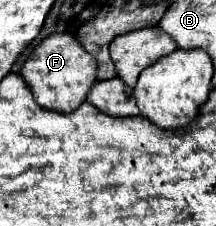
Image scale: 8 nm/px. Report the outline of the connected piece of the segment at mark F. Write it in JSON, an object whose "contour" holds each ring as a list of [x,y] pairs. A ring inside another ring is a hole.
{"contour":[[[54,33],[42,39],[32,49],[28,59],[22,63],[18,75],[26,79],[38,105],[68,113],[72,109],[78,109],[80,103],[86,101],[88,89],[96,81],[96,61],[90,53],[82,49],[72,33]]]}

